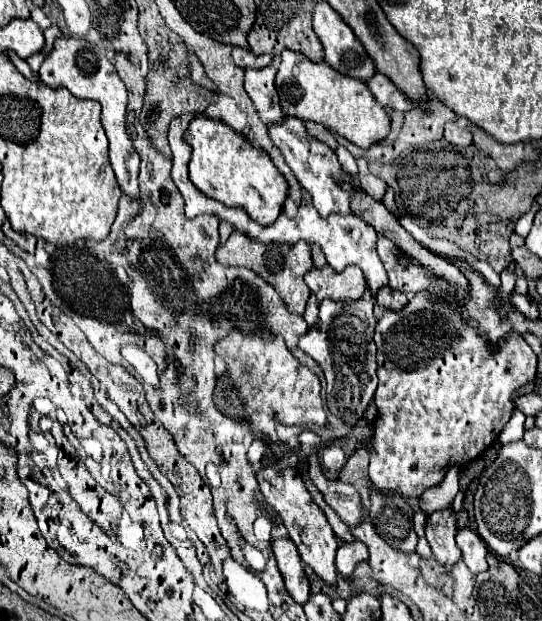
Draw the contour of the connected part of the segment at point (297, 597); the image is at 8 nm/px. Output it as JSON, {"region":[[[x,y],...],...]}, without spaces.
{"region":[[[274,539],[272,549],[274,549],[278,569],[284,577],[288,593],[296,603],[304,605],[310,597],[310,579],[304,573],[304,563],[300,559],[300,553],[296,551],[290,539]]]}

